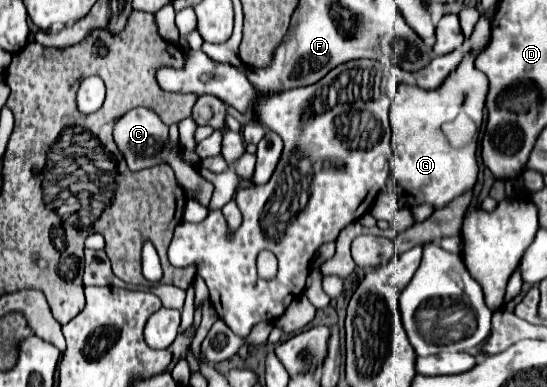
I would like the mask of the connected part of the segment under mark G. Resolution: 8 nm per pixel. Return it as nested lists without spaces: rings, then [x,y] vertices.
[[[472,52],[472,56],[468,56],[468,60],[464,60],[464,64],[460,64],[460,68],[456,68],[456,72],[452,72],[452,76],[448,76],[442,86],[434,90],[424,90],[420,86],[402,84],[392,100],[390,144],[394,156],[398,158],[398,166],[402,166],[398,168],[400,172],[396,172],[396,180],[398,186],[406,192],[408,206],[412,206],[414,202],[418,204],[422,200],[422,204],[430,202],[434,208],[442,208],[476,184],[476,142],[470,142],[462,148],[454,148],[442,132],[442,124],[454,120],[464,110],[468,118],[472,118],[476,124],[482,124],[480,120],[484,110],[484,98],[488,92],[488,78],[474,68],[476,54],[478,52]]]

